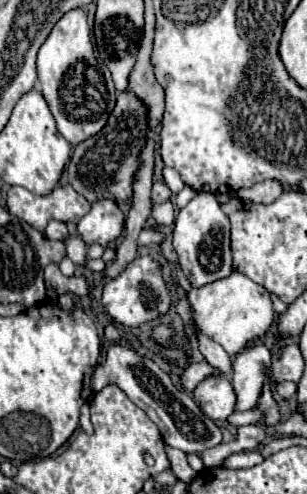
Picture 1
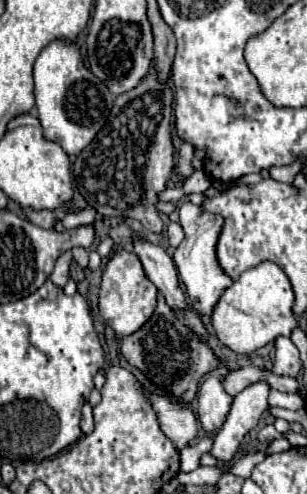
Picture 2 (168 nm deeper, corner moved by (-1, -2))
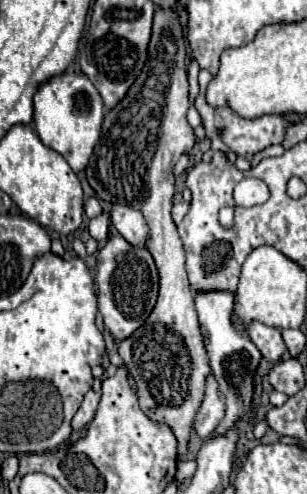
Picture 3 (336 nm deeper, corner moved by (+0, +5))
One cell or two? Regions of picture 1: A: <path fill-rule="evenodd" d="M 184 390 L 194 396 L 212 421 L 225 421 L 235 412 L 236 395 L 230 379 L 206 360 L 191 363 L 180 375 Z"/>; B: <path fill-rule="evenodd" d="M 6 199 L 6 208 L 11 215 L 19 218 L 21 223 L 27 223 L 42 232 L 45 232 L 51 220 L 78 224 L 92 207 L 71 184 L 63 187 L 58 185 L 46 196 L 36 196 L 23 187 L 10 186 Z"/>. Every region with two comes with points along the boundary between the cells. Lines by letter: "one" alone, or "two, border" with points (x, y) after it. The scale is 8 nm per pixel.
A: two, border (222, 376), (207, 376), (190, 392)
B: one

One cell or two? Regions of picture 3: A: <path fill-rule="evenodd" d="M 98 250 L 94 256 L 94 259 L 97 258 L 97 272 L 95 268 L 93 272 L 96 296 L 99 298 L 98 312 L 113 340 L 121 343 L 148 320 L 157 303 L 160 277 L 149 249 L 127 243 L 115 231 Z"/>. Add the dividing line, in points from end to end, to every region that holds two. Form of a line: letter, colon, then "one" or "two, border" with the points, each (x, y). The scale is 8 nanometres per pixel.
A: one

